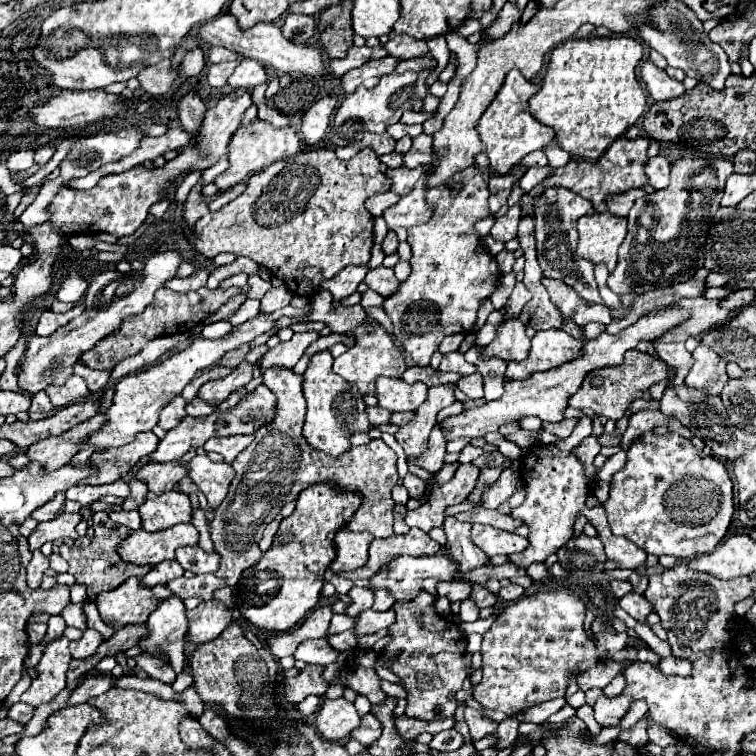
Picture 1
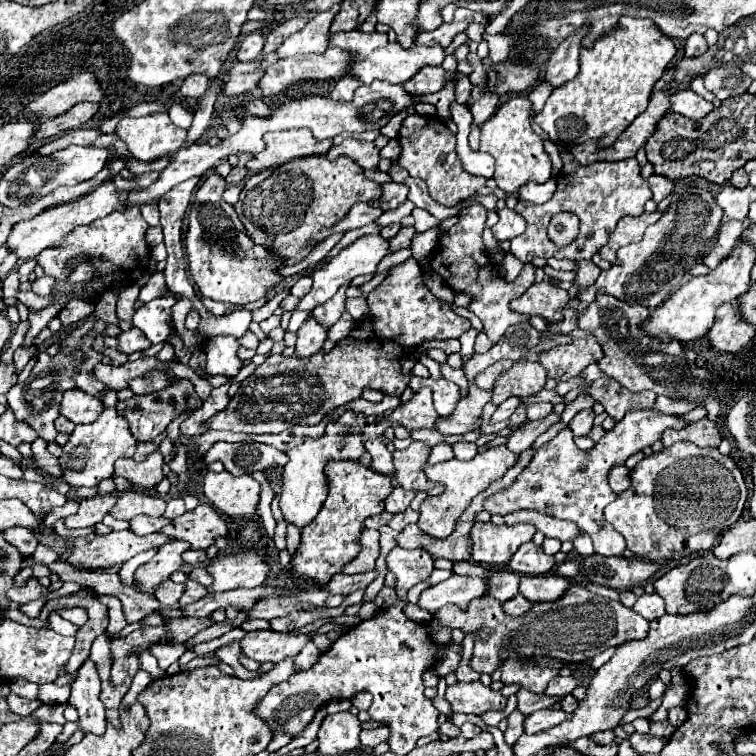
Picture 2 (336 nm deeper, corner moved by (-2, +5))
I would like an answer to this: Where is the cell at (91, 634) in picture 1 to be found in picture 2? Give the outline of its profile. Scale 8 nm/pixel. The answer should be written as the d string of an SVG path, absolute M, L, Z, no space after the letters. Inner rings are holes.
M86 660L76 672L70 696L70 704L78 710L80 714L78 722L84 732L102 734L106 730L104 706L98 700L98 694L100 694L100 678L96 672L96 664L92 660Z

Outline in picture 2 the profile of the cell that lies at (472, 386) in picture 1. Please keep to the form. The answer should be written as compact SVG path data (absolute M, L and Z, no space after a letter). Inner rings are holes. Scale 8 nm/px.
M502 360L502 362L496 362L496 364L488 366L484 372L480 372L480 374L476 376L474 384L476 384L478 388L482 388L482 390L492 390L492 384L494 384L496 376L498 376L504 368L508 368L508 366L512 366L510 360Z

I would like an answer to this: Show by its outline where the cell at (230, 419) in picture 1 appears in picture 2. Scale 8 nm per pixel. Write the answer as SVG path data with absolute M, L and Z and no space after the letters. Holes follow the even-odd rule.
M408 258L402 264L396 264L390 268L388 276L382 280L378 288L374 288L368 294L368 306L370 306L370 316L358 324L358 328L352 328L348 338L338 342L332 352L318 352L316 356L308 360L300 360L296 356L284 358L282 354L272 354L268 356L244 382L240 382L242 396L236 394L226 410L218 412L216 416L208 418L204 426L208 430L230 430L230 432L246 432L246 434L266 434L266 432L282 432L294 424L318 424L330 410L352 402L360 398L360 392L364 388L374 388L374 390L384 390L386 394L400 396L404 388L408 386L410 376L404 376L400 372L400 356L412 348L422 344L424 340L438 338L438 340L448 340L448 338L460 338L462 332L470 328L468 318L458 316L450 304L438 300L422 282L422 270L414 258Z

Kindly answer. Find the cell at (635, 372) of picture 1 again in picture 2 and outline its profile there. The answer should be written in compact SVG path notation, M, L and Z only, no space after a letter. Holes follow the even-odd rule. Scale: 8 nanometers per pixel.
M604 376L592 382L590 396L604 406L608 416L612 416L616 422L624 418L630 410L648 410L654 404L656 394L654 392L630 392L624 386L620 386L616 380Z

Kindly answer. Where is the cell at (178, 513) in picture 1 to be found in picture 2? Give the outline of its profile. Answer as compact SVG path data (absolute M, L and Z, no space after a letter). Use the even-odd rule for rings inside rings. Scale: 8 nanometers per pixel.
M198 504L194 510L174 518L162 532L190 542L196 550L206 550L214 544L216 536L226 536L228 526L210 504Z

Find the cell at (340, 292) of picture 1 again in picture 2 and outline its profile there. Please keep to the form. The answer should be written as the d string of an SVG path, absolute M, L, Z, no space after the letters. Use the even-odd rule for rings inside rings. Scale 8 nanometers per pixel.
M402 228L394 238L388 240L390 250L396 252L396 250L402 250L402 248L408 248L408 246L410 246L410 240L412 240L412 236L414 236L414 232L416 232L414 228Z

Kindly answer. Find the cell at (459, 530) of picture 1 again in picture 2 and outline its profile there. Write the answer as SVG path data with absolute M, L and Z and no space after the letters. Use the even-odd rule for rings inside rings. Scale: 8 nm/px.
M548 414L546 418L528 422L528 424L522 426L520 430L510 432L510 436L508 436L508 440L506 440L506 448L508 448L510 452L514 452L514 454L520 454L520 452L528 450L528 448L534 444L534 440L536 440L548 426L556 424L558 420L560 420L560 416L556 416L556 414Z

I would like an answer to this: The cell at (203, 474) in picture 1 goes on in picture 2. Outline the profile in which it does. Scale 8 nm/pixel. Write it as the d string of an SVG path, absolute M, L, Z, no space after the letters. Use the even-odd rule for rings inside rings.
M206 470L202 480L202 490L208 502L218 508L218 512L228 516L246 516L250 518L256 512L260 498L260 484L244 474L232 476L230 472L212 472Z

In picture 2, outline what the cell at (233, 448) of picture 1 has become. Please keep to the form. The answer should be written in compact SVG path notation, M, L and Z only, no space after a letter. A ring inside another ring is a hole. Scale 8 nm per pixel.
M216 442L204 456L206 464L214 460L220 460L232 476L242 476L262 472L278 464L284 466L288 462L288 456L276 450L274 446L262 442L236 442L236 444Z

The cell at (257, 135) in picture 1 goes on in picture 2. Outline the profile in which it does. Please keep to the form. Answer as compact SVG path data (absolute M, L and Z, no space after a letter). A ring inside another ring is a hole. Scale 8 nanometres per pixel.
M286 130L286 132L268 132L264 134L266 148L252 156L246 164L250 174L262 172L272 166L280 166L304 156L326 154L332 146L332 140L316 140L308 130Z

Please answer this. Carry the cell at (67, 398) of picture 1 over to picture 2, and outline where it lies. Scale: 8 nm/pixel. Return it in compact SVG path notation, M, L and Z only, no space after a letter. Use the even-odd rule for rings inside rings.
M78 388L66 390L62 404L60 404L60 414L72 420L74 424L88 424L94 422L100 412L102 412L102 400L98 396L90 396Z

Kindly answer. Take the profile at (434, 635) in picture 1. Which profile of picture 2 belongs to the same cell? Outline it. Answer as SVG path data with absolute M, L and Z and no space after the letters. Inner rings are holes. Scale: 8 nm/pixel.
M480 680L476 682L456 682L446 688L446 700L452 712L482 714L486 710L502 710L506 698L500 692L490 690Z

